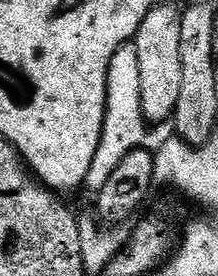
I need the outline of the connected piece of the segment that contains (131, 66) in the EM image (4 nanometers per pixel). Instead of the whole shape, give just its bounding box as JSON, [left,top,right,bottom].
[85,42,175,193]

